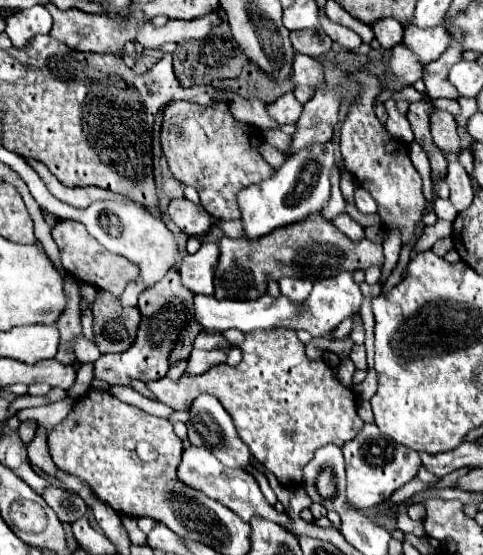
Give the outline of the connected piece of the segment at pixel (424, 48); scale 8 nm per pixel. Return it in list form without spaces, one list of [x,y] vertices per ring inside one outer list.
[[[443,22],[435,30],[409,28],[405,32],[403,42],[409,44],[409,48],[419,56],[419,60],[423,64],[429,64],[429,62],[437,60],[437,56],[441,56],[445,52],[445,48],[451,42],[451,34],[447,32],[447,24]]]

